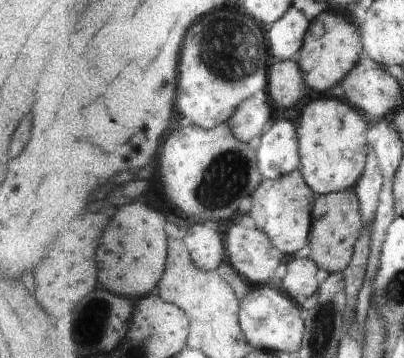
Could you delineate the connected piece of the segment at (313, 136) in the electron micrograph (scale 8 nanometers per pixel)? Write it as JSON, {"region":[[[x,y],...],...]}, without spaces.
{"region":[[[318,98],[309,103],[299,127],[301,141],[302,173],[308,185],[326,196],[334,192],[356,189],[360,180],[365,176],[370,155],[368,131],[373,123],[363,113],[352,109],[350,105],[332,99]]]}

